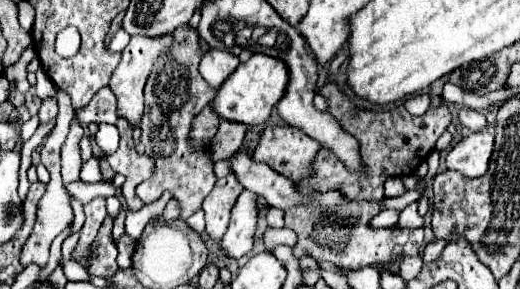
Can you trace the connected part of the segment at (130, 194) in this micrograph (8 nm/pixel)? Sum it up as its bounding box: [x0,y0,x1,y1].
[108,119,155,211]

